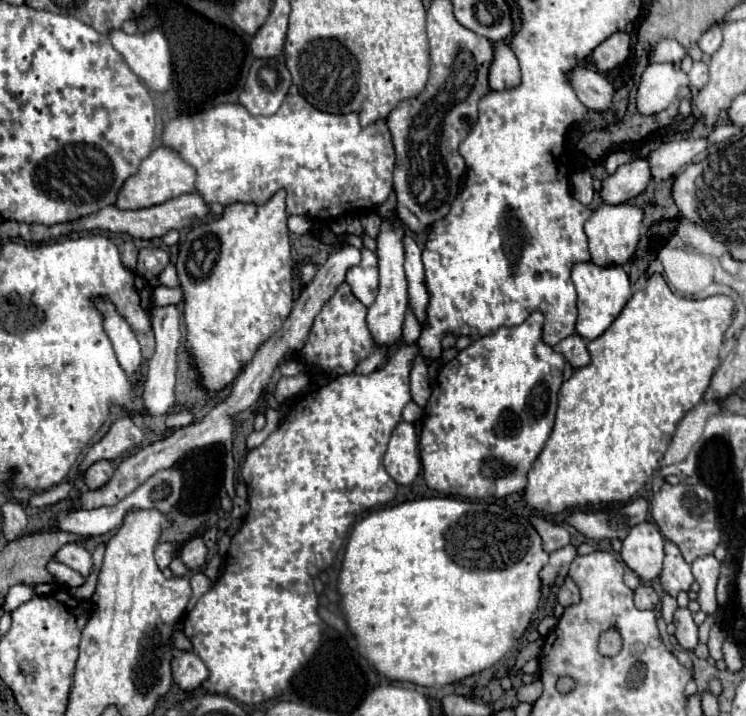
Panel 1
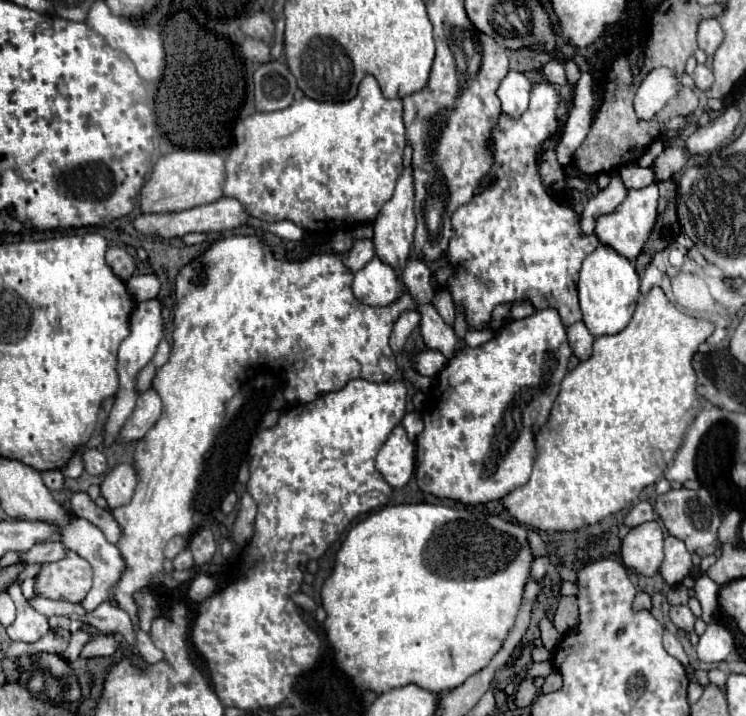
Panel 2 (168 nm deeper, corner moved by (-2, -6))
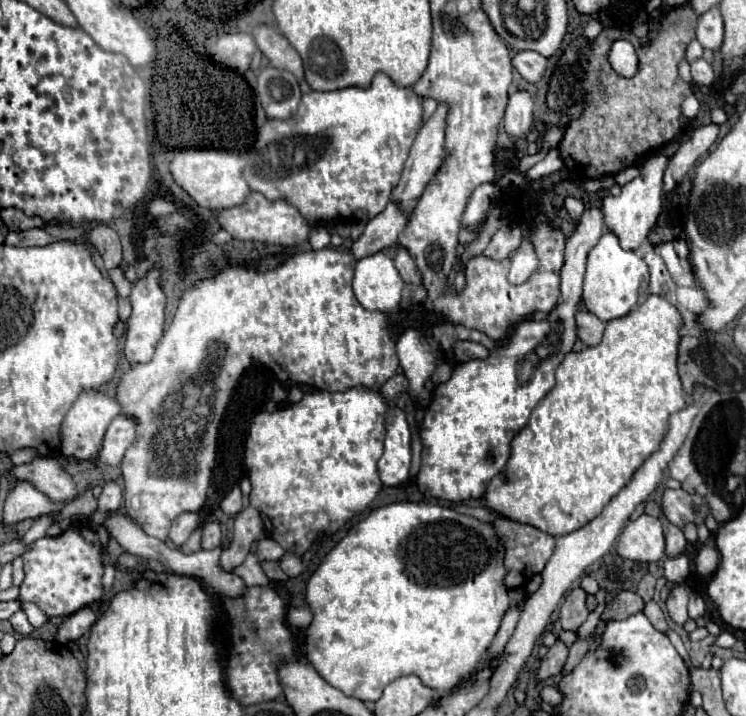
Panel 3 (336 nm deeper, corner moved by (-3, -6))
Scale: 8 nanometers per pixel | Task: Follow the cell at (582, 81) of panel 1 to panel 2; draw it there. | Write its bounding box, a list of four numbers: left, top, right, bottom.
[542,62,568,86]

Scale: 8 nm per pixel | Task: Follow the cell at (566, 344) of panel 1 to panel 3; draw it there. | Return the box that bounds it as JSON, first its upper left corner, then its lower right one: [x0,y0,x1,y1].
[575,310,605,346]

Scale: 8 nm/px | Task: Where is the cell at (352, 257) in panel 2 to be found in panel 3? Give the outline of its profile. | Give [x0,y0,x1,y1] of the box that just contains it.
[353,200,409,260]

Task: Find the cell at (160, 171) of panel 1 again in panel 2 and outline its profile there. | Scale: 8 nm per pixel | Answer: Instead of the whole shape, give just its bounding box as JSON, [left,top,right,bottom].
[140,150,224,214]

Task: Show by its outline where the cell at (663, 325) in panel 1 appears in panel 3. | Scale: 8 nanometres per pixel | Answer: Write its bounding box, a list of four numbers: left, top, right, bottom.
[483,294,687,536]

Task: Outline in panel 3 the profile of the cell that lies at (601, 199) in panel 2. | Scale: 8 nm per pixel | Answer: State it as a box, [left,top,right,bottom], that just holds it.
[417,206,603,502]

